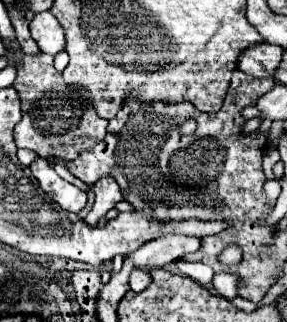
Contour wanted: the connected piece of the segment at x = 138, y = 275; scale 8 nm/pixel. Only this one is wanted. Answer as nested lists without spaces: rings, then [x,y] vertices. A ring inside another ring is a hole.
[[[133,270],[131,274],[129,274],[129,286],[131,286],[131,290],[133,292],[141,292],[141,290],[145,290],[147,288],[147,282],[151,282],[149,278],[147,278],[147,272],[145,270]]]

